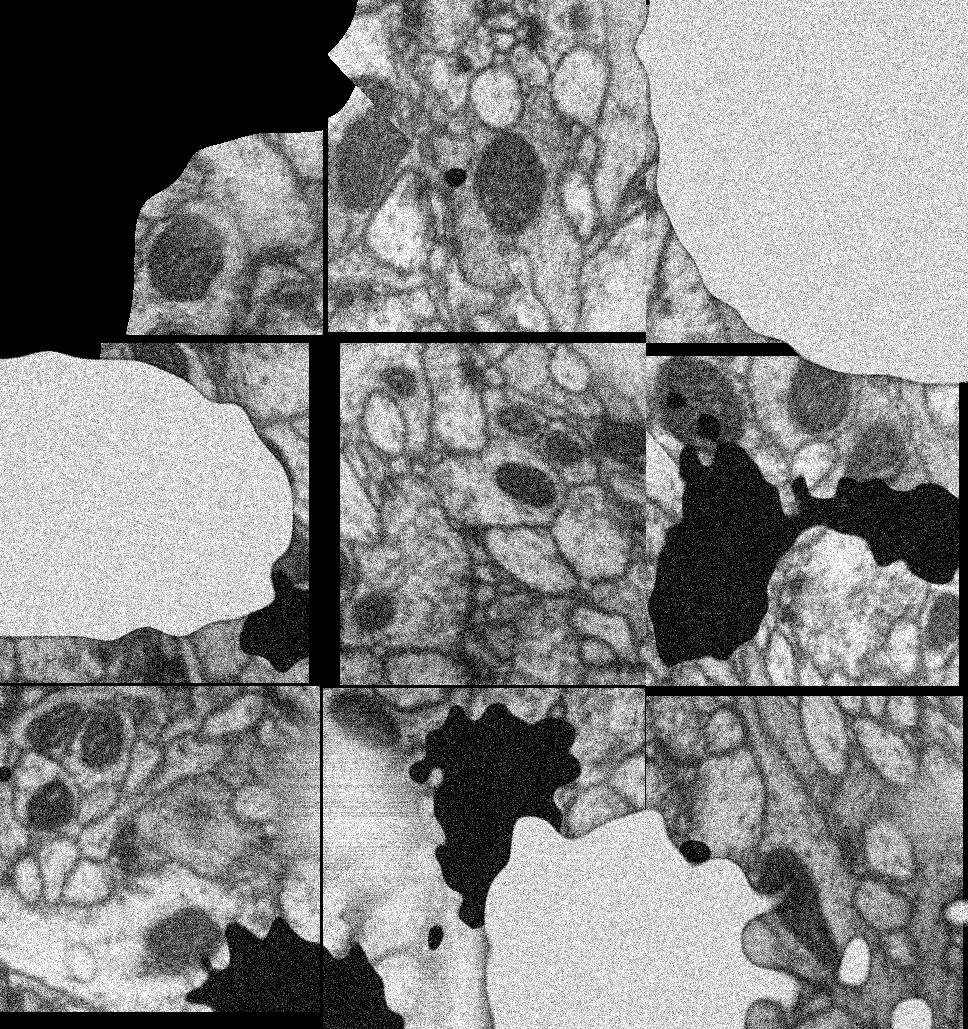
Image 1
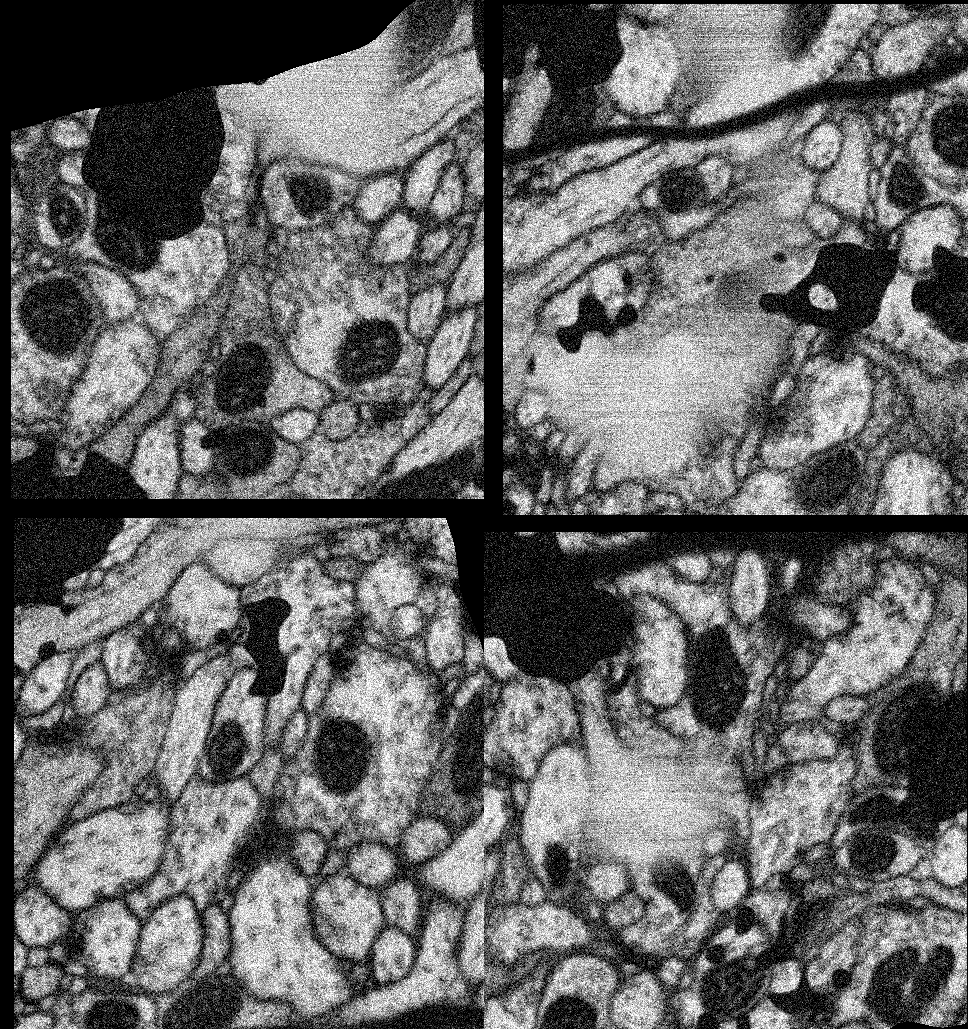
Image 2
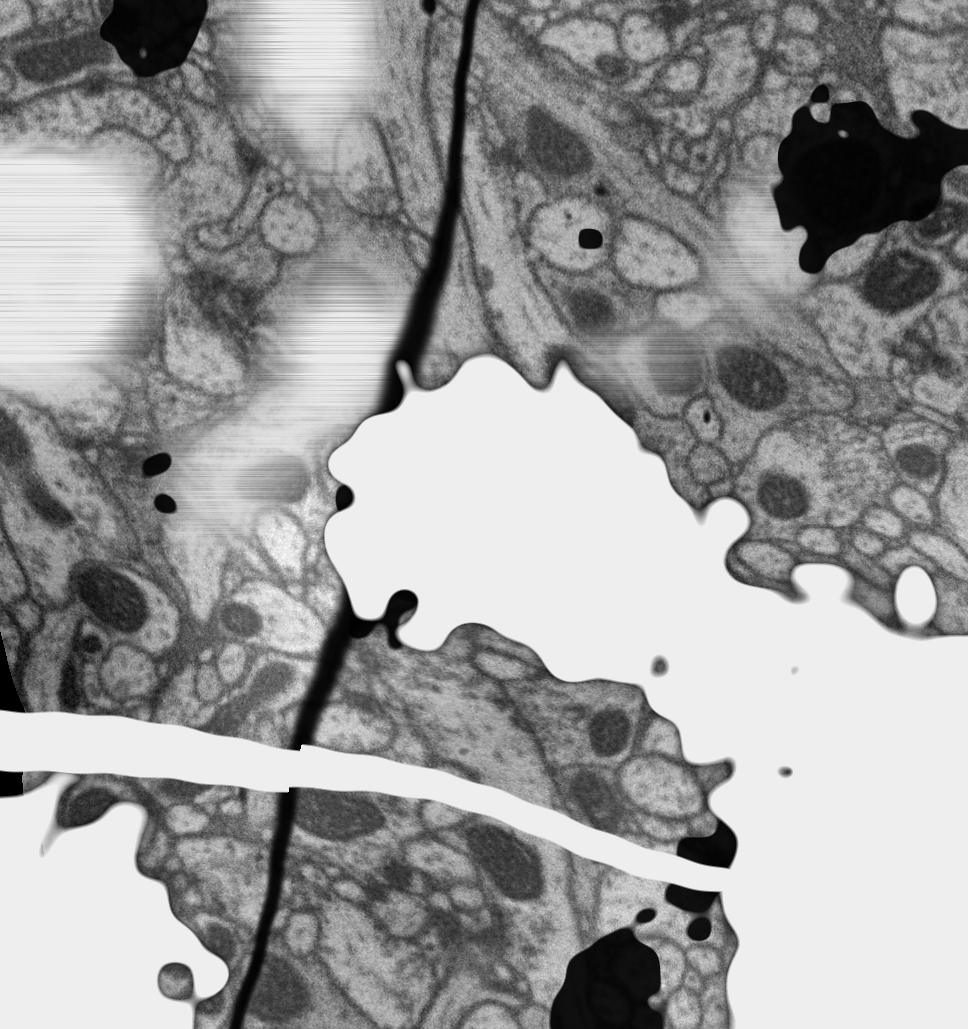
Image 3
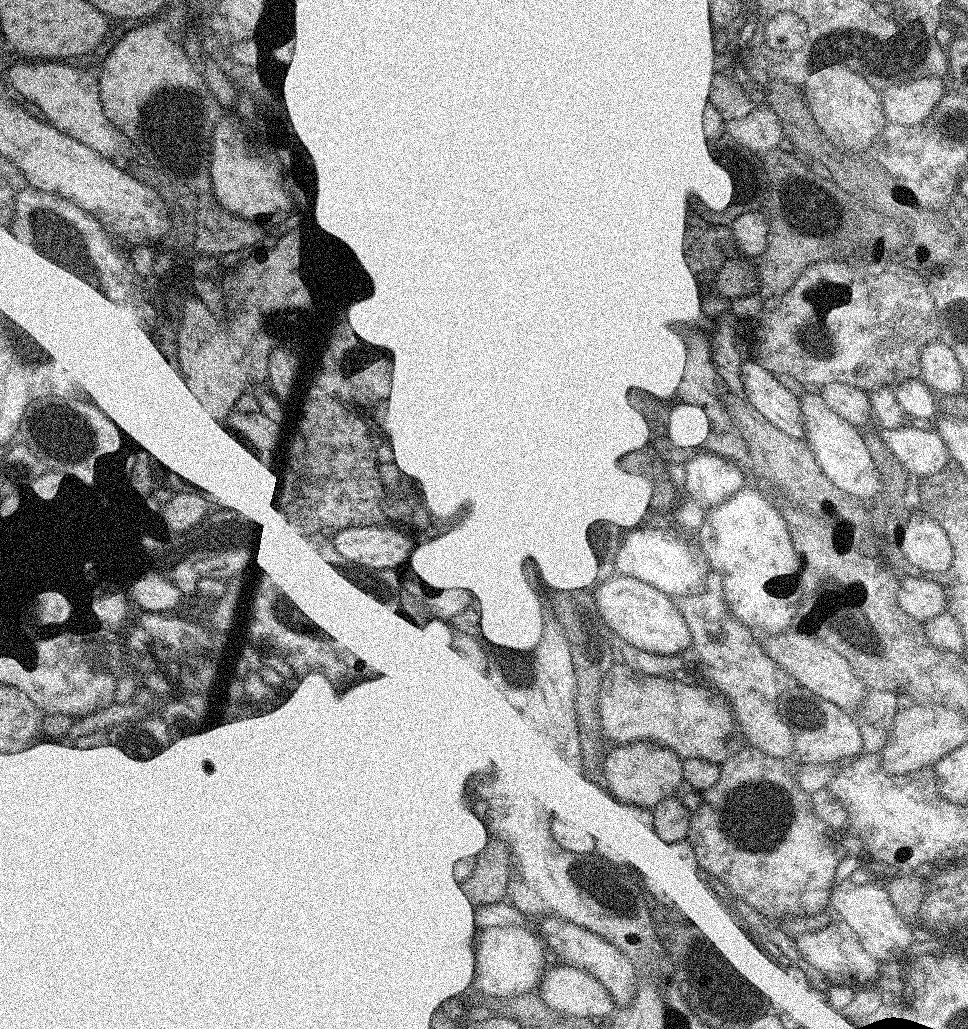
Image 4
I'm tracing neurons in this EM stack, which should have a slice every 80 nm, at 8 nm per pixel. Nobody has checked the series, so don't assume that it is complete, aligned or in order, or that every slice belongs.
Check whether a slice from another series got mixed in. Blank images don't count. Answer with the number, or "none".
none

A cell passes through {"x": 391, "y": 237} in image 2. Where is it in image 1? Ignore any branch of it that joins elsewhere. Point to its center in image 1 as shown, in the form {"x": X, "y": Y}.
{"x": 902, "y": 708}

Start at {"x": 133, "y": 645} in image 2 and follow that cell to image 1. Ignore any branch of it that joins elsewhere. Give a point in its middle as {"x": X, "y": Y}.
{"x": 898, "y": 946}

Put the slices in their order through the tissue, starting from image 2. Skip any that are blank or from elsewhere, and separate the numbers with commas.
2, 3, 4, 1

